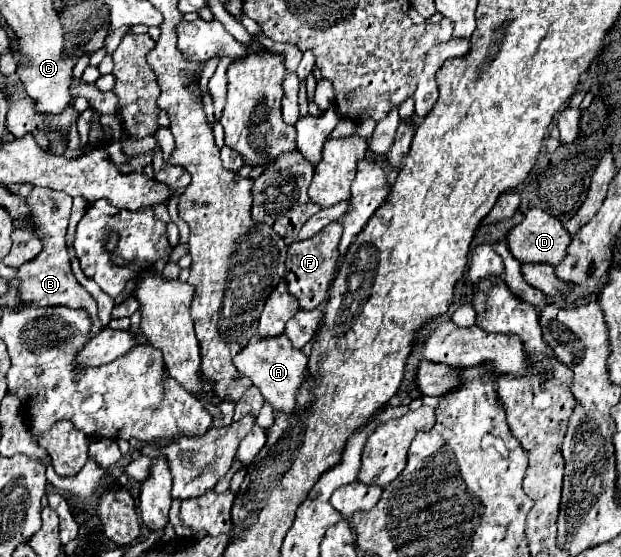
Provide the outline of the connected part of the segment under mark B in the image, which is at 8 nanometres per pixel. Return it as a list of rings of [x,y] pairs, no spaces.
[[[34,187],[32,193],[26,197],[26,201],[30,203],[32,209],[32,217],[30,217],[30,225],[28,227],[34,235],[38,235],[44,243],[42,253],[30,261],[24,263],[18,269],[18,279],[20,279],[20,299],[24,303],[36,303],[38,307],[52,307],[52,305],[66,305],[70,309],[82,309],[90,315],[90,337],[98,335],[104,325],[98,319],[98,307],[96,301],[92,299],[92,295],[76,281],[72,269],[70,269],[70,257],[68,257],[68,249],[66,249],[66,229],[68,229],[68,219],[70,219],[70,211],[72,211],[72,199],[66,193],[60,191],[52,191],[46,187]]]

